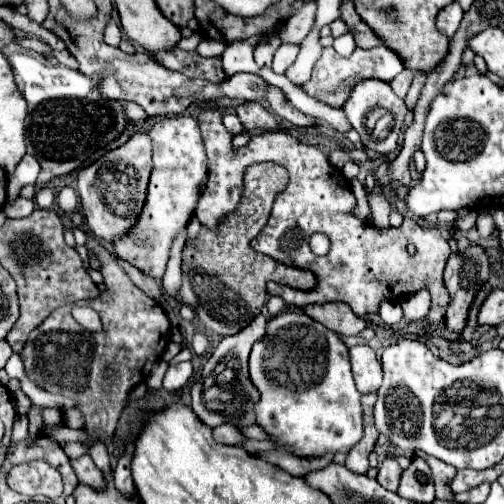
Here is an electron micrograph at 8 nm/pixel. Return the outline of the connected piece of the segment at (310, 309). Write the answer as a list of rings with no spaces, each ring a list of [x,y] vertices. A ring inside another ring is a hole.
[[[329,302],[315,306],[311,304],[303,312],[343,336],[359,336],[367,328],[367,322],[361,316],[355,316],[345,302]]]

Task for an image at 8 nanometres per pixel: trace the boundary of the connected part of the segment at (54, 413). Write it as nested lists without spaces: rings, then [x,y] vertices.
[[[43,408],[41,416],[43,416],[45,424],[49,424],[49,426],[55,426],[55,424],[61,424],[63,422],[59,408]]]

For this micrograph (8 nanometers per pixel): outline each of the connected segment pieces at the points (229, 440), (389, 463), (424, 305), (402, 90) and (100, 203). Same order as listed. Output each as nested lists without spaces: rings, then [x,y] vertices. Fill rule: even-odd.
[[[221,424],[215,428],[215,440],[223,442],[223,444],[233,444],[233,446],[241,446],[243,442],[247,442],[249,438],[245,438],[233,424]]]
[[[385,456],[385,460],[379,464],[377,482],[379,482],[383,488],[397,490],[399,478],[401,478],[401,466],[397,464],[397,460],[393,460],[393,456]]]
[[[419,290],[415,294],[409,294],[405,298],[401,298],[401,308],[403,308],[403,314],[409,322],[417,320],[417,314],[421,314],[421,318],[427,316],[429,308],[431,308],[431,294],[429,290]]]
[[[403,70],[389,84],[399,98],[405,98],[411,86],[411,80],[413,80],[413,74],[409,74],[409,70]]]
[[[133,134],[123,146],[109,150],[93,164],[79,170],[77,190],[81,196],[81,206],[89,230],[107,242],[123,236],[137,220],[141,204],[145,204],[147,182],[151,174],[151,140],[147,134]]]

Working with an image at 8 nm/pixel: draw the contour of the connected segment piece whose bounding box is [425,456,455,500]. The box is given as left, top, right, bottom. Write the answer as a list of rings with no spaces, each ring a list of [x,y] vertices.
[[[425,456],[427,464],[431,466],[433,472],[433,480],[435,480],[435,492],[439,500],[453,500],[453,492],[449,488],[453,476],[455,476],[455,468],[443,460],[437,460],[433,456]]]

